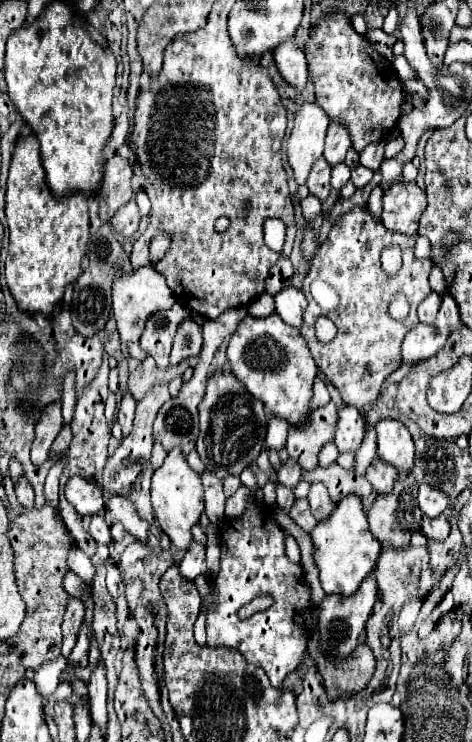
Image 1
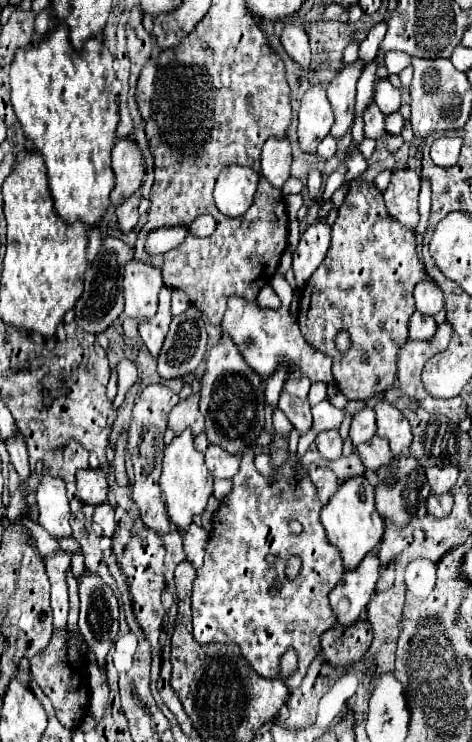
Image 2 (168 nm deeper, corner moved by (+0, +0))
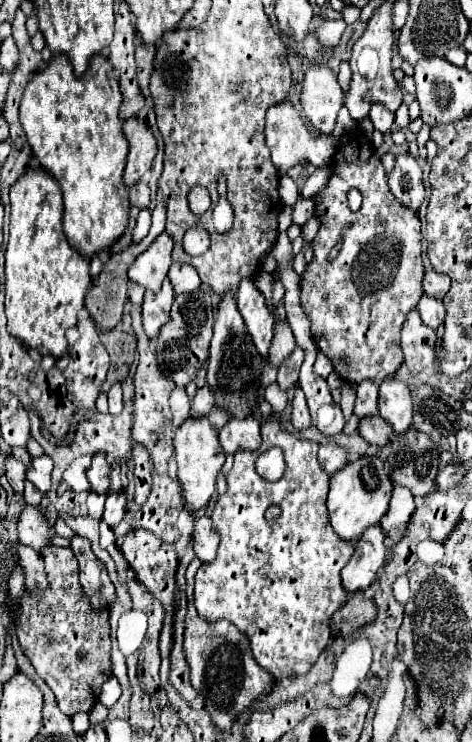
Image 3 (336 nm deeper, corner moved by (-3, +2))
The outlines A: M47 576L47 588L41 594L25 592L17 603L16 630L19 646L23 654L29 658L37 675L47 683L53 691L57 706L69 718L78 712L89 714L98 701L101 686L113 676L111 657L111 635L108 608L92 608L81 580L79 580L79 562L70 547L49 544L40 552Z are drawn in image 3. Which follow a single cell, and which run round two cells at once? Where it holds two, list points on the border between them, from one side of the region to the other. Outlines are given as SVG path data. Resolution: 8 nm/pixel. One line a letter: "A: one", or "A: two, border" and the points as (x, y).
A: one

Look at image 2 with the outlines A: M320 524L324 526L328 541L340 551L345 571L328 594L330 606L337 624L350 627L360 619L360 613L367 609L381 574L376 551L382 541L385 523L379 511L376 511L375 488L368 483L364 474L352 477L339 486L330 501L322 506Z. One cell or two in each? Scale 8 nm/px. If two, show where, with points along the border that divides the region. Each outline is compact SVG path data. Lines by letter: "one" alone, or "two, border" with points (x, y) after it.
A: two, border (375, 551), (369, 552), (352, 570), (345, 572)

